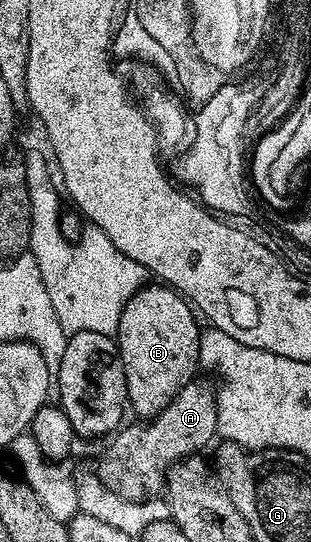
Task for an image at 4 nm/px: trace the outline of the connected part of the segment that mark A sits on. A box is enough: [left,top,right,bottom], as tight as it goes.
[97,382,217,500]

